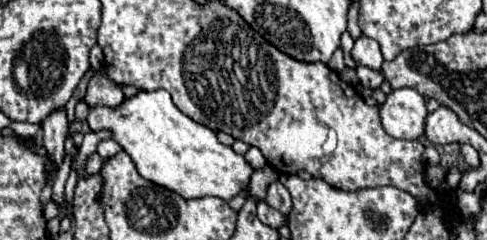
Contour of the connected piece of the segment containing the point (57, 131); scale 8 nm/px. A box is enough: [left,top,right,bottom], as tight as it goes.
[42,107,68,167]

